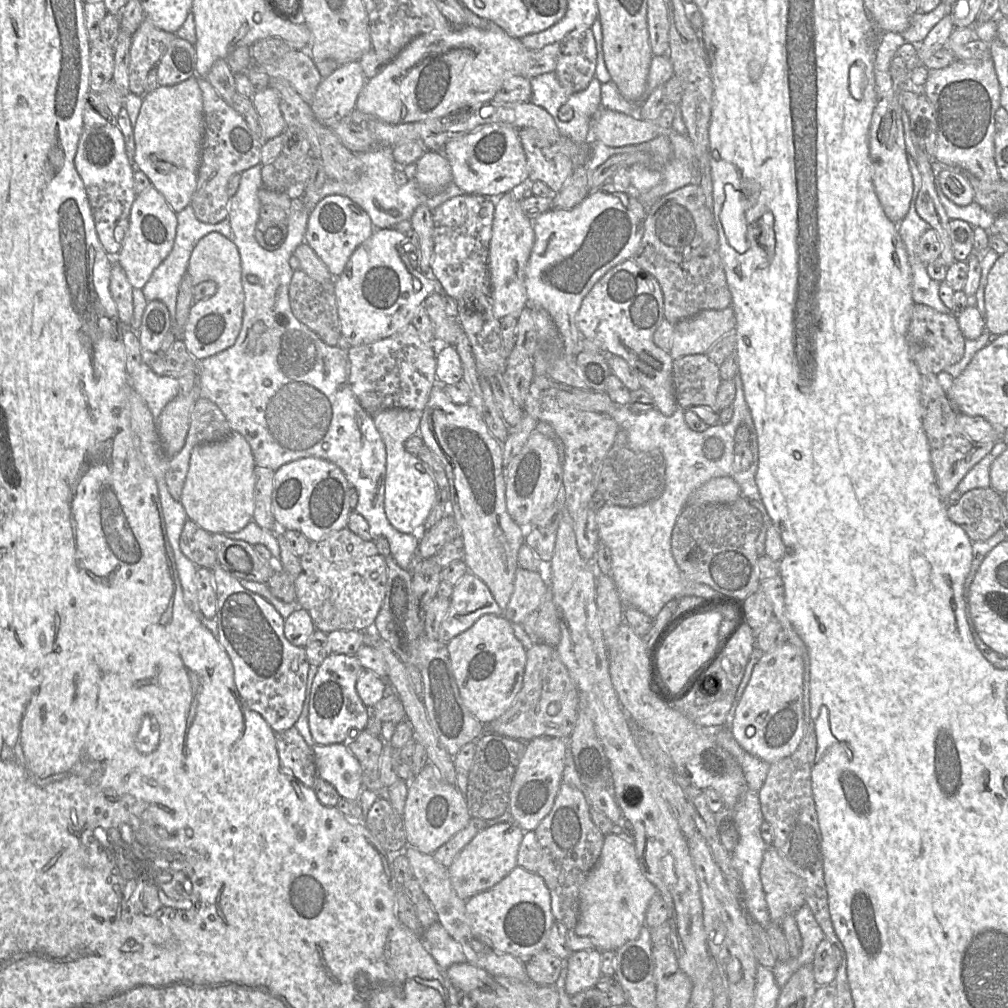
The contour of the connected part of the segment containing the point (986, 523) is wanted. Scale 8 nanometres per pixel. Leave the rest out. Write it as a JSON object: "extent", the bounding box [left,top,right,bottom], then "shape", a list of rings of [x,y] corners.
{"extent":[947,487,1003,542],"shape":[[[992,487],[975,488],[965,492],[960,499],[947,507],[949,519],[960,526],[972,542],[985,541],[1001,529],[1003,494]]]}

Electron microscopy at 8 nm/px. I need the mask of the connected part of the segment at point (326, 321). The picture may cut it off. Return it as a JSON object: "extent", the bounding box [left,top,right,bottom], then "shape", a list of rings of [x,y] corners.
{"extent":[289,270,341,346],"shape":[[[294,270],[289,284],[289,302],[294,316],[314,331],[329,346],[337,346],[341,337],[340,322],[334,293],[334,279],[318,281],[303,270]]]}

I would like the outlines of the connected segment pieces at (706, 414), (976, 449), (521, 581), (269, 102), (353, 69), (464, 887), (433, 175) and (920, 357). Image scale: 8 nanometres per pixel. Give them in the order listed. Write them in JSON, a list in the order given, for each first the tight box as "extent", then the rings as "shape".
[{"extent":[672,354,722,425],"shape":[[[693,354],[673,361],[672,381],[676,401],[684,410],[694,412],[706,425],[720,423],[720,409],[716,404],[717,392],[722,382],[719,366],[707,354]]]},{"extent":[931,441,994,499],"shape":[[[992,441],[974,442],[967,452],[952,447],[931,449],[931,463],[942,499],[948,498],[968,471],[989,454],[994,445]]]},{"extent":[504,567,548,624],"shape":[[[519,567],[514,578],[514,590],[504,610],[504,617],[511,623],[522,624],[543,602],[548,584],[540,572]]]},{"extent":[251,87,288,142],"shape":[[[266,87],[251,98],[261,120],[263,142],[282,135],[288,127],[279,107],[279,99],[273,88]]]},{"extent":[310,60,366,121],"shape":[[[359,60],[339,65],[331,75],[322,79],[316,90],[310,105],[315,117],[325,121],[351,113],[366,81]]]},{"extent":[448,823,524,901],"shape":[[[499,823],[479,832],[458,854],[448,874],[456,894],[467,901],[499,883],[515,867],[524,831],[516,824]]]},{"extent":[414,150,453,194],"shape":[[[426,150],[415,167],[414,179],[426,193],[434,194],[453,183],[450,163],[441,151]]]},{"extent":[907,304,965,375],"shape":[[[912,304],[907,343],[910,356],[921,375],[937,375],[962,359],[965,338],[958,326],[956,316],[953,312],[941,313],[926,304]]]}]

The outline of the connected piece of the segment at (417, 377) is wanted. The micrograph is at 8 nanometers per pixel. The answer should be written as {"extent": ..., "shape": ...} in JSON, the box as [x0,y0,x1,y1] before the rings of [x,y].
{"extent":[348,323,437,417],"shape":[[[412,323],[392,336],[351,346],[348,349],[349,384],[362,408],[372,417],[391,408],[422,412],[437,382],[437,349],[421,339]]]}

